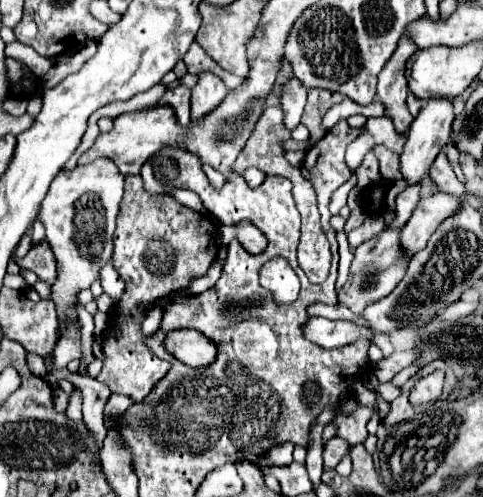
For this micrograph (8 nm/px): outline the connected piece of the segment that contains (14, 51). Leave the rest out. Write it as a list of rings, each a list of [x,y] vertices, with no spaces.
[[[18,41],[6,44],[5,55],[24,63],[38,78],[44,76],[54,64],[54,59],[41,57],[32,47]]]

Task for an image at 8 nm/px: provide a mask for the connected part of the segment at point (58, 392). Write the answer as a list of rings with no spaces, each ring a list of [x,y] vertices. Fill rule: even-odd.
[[[57,388],[53,391],[53,404],[58,413],[65,413],[70,396],[62,391],[60,388]]]

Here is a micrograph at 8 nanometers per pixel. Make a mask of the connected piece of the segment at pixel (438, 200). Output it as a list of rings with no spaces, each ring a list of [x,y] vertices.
[[[434,194],[422,198],[414,208],[410,220],[402,226],[400,248],[404,256],[412,258],[416,252],[420,252],[426,246],[430,234],[438,228],[438,224],[448,216],[456,214],[460,204],[462,204],[460,198],[448,194]]]

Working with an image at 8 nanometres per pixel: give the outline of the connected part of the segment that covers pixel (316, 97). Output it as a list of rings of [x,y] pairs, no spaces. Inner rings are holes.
[[[312,88],[308,90],[307,102],[301,123],[309,128],[311,134],[315,134],[315,139],[309,139],[311,146],[316,144],[326,134],[326,128],[322,126],[322,118],[324,114],[338,102],[342,102],[342,94],[336,92],[328,92],[328,90],[320,90],[320,88]]]

